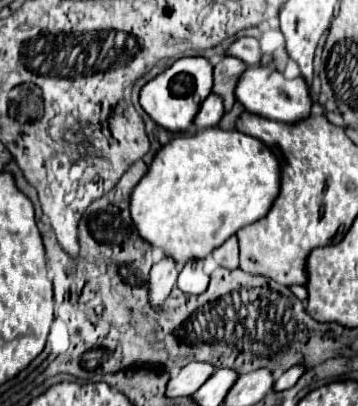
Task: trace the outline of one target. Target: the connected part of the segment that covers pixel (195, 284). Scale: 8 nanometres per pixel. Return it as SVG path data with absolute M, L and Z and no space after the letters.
M191 260L189 264L185 264L185 268L179 272L177 278L177 288L193 296L203 294L207 290L207 284L209 284L209 276L205 274L201 260Z

